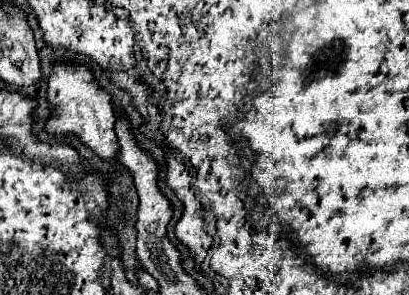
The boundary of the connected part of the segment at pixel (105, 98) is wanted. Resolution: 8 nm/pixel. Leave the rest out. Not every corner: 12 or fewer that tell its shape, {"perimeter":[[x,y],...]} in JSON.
{"perimeter":[[55,63],[53,137],[75,135],[115,165],[111,95],[83,65]]}

